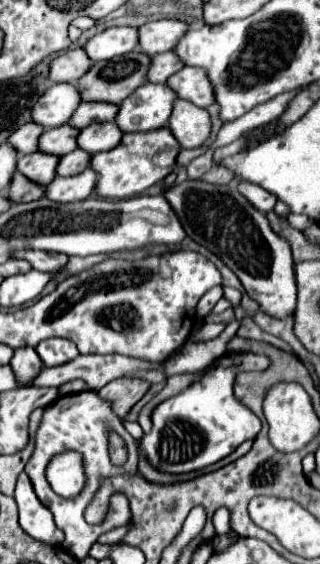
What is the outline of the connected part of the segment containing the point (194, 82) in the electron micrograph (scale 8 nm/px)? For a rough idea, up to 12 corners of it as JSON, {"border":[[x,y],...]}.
{"border":[[185,67],[167,85],[199,107],[217,103],[209,73]]}

